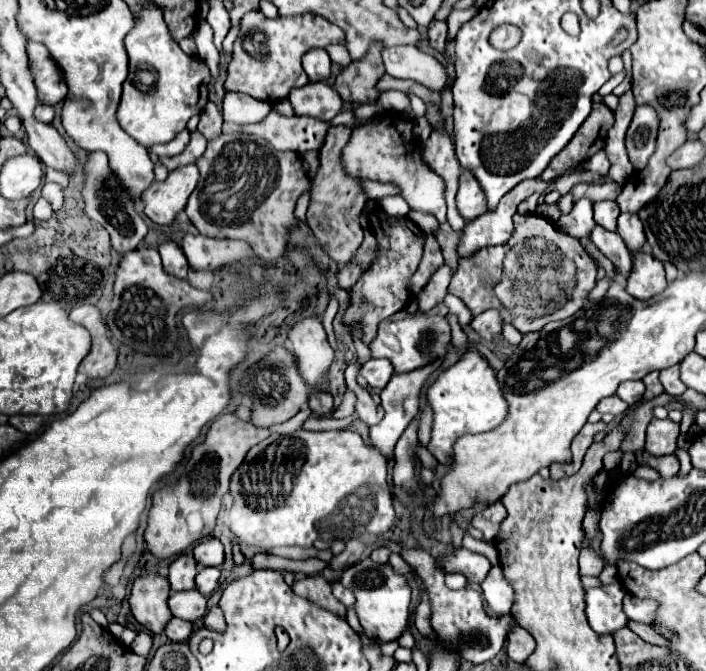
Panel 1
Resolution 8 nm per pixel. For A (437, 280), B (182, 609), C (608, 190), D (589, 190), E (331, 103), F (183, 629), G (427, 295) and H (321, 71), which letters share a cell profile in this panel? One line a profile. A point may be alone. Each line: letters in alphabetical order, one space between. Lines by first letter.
A G
B
C D
E
F
H

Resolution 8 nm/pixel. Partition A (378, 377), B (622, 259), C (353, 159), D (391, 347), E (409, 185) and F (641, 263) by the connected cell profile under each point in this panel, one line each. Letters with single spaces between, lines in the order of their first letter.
A
B
C E
D
F

